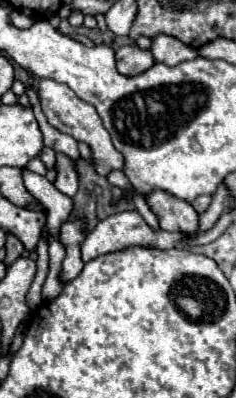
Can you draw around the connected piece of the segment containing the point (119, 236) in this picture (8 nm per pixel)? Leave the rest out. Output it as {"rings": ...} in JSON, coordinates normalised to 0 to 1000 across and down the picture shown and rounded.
{"rings":[[[581,528],[504,533],[504,538],[479,538],[462,548],[445,548],[445,553],[419,553],[419,563],[386,578],[386,588],[343,613],[343,648],[352,648],[352,658],[377,658],[377,653],[394,653],[411,643],[436,643],[436,638],[462,638],[462,633],[496,633],[496,628],[521,628],[521,623],[547,623],[547,618],[614,618],[614,613],[708,628],[708,623],[742,623],[758,613],[767,593],[784,593],[784,588],[699,583],[699,578],[648,583]]]}

